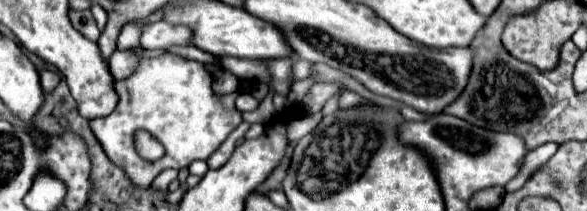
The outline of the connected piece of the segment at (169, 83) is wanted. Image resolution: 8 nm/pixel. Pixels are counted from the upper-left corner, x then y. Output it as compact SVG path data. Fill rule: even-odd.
M171 54L141 58L137 70L129 78L115 82L115 92L119 96L117 108L107 118L91 120L89 126L95 138L101 140L107 158L141 190L149 188L155 176L165 168L181 170L193 160L207 160L209 154L213 154L241 124L241 114L235 110L239 92L217 96L213 92L213 76L203 62ZM139 128L151 132L165 146L165 156L161 160L147 162L135 152L133 132Z

